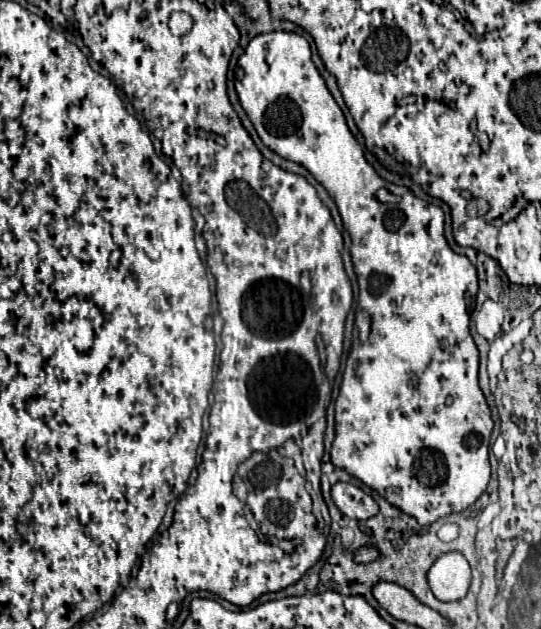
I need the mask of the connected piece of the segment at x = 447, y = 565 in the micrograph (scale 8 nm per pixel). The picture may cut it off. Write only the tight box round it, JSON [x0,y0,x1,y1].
[427,552,471,602]

